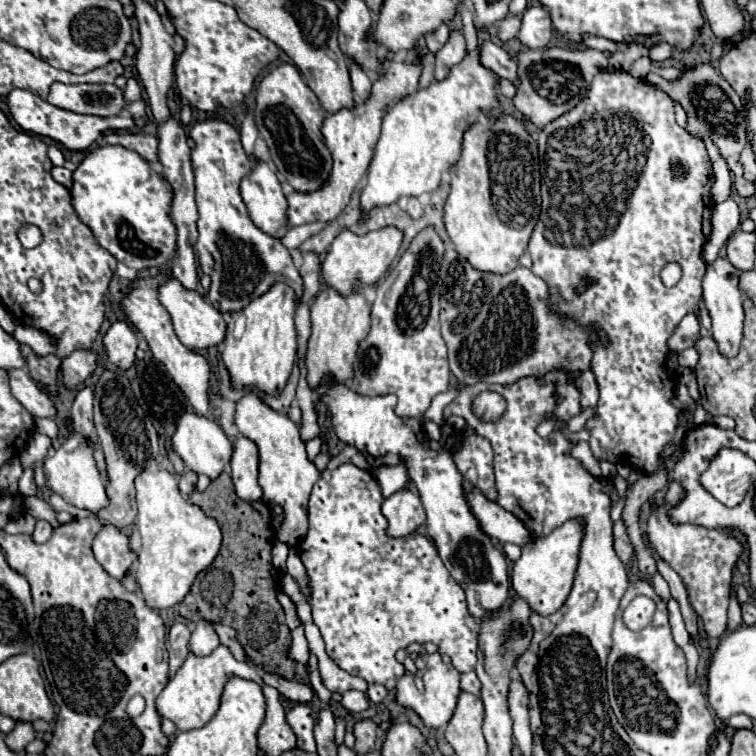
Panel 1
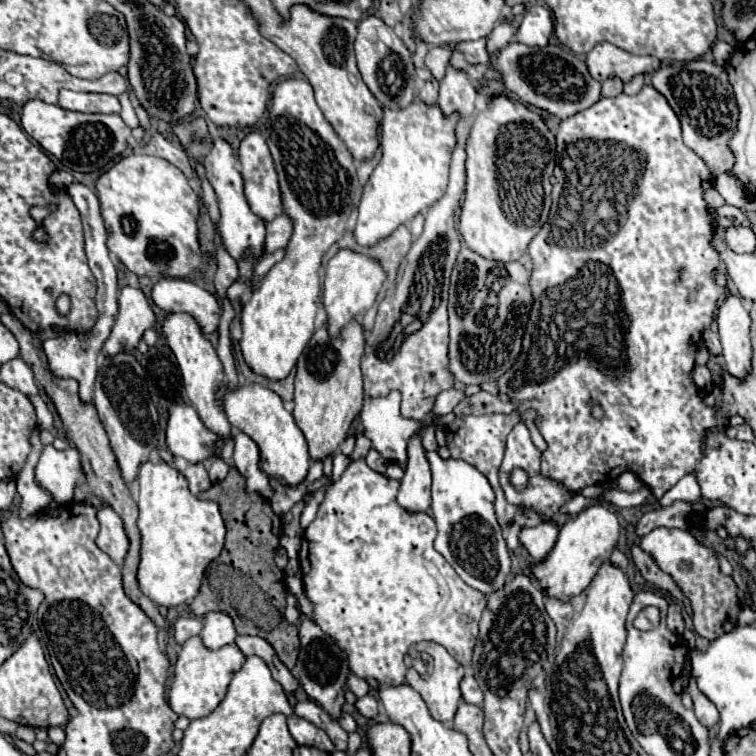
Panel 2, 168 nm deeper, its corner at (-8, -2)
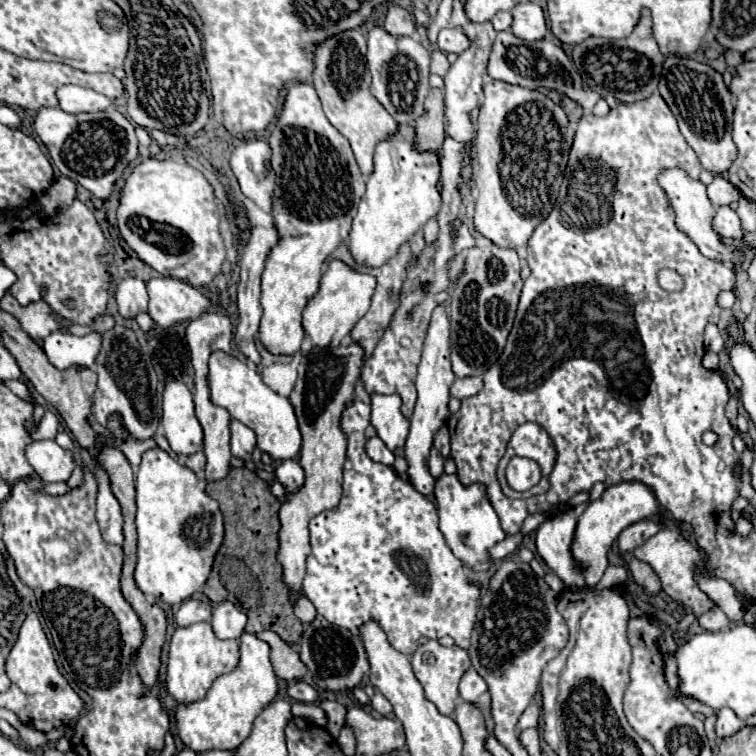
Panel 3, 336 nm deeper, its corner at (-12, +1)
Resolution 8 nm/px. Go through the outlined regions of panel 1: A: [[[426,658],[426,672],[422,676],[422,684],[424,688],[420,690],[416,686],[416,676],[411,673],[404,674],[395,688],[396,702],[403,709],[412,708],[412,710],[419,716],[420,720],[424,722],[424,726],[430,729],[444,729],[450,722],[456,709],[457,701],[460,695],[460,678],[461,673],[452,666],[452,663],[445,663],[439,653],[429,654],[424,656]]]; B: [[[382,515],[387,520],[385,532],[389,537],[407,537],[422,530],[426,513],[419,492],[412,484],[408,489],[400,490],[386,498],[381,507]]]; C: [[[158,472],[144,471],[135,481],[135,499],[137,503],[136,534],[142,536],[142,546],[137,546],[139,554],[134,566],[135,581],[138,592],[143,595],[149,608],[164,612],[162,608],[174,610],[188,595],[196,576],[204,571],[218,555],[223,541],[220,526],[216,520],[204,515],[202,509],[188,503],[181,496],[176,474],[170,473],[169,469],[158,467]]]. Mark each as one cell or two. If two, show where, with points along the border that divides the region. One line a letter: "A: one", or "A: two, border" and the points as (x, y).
A: one
B: one
C: one

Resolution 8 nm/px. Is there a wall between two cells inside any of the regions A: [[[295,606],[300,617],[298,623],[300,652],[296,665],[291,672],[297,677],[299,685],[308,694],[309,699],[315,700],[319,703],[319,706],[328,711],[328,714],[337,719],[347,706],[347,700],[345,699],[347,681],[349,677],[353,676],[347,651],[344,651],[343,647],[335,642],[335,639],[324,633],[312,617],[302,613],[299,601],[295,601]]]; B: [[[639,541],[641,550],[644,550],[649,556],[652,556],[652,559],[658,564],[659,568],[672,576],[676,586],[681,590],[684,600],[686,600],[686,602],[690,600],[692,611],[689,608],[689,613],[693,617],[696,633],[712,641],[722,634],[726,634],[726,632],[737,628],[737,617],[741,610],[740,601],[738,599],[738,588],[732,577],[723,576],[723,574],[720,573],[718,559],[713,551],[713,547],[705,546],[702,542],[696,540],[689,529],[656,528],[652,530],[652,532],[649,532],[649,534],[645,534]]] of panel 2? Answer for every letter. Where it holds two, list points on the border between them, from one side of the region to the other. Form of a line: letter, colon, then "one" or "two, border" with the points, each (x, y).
A: one
B: one

